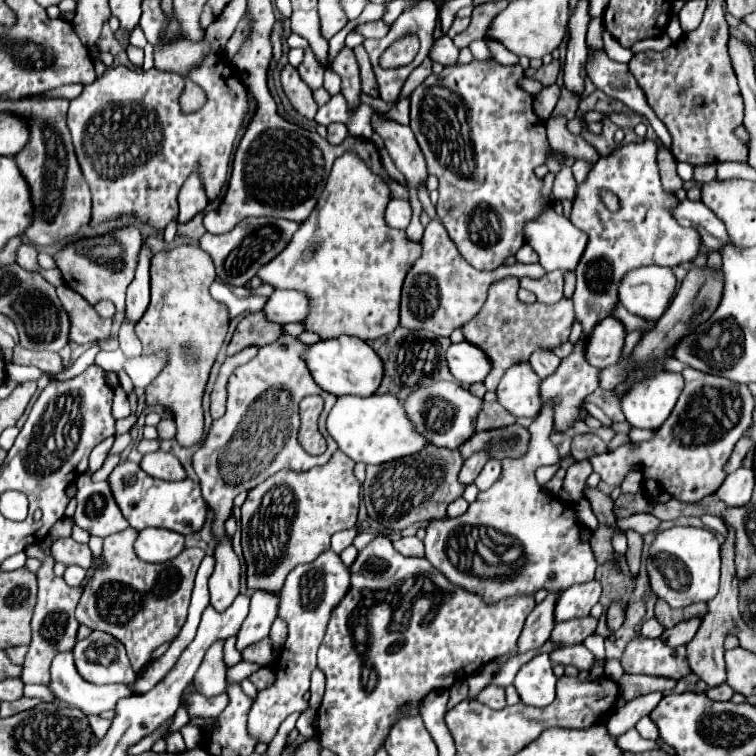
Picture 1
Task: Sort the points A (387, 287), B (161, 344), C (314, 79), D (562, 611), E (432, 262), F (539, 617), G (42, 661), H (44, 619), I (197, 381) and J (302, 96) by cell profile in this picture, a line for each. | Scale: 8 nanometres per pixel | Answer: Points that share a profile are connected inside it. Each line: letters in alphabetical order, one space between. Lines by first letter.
A
B I
C
D
E
F
G H
J

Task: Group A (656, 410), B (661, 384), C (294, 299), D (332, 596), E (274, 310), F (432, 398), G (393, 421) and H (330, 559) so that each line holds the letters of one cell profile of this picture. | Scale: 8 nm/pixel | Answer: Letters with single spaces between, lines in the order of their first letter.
A B
C E
D H
F
G

